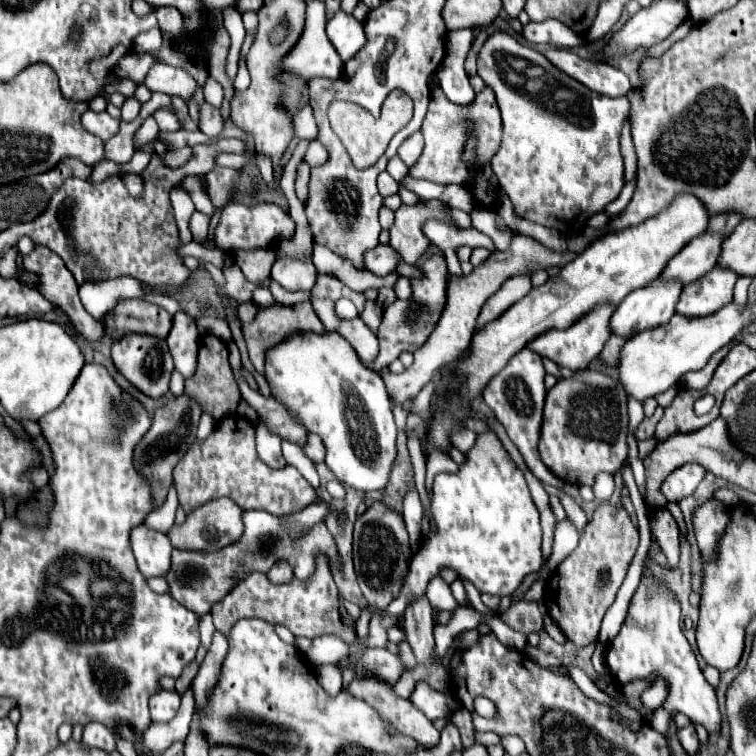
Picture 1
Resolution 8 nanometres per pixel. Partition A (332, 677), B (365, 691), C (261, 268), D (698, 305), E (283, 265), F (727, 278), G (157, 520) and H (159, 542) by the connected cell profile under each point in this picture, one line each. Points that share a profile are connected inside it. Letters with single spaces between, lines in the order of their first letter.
A
B
C
D F
E
G
H

